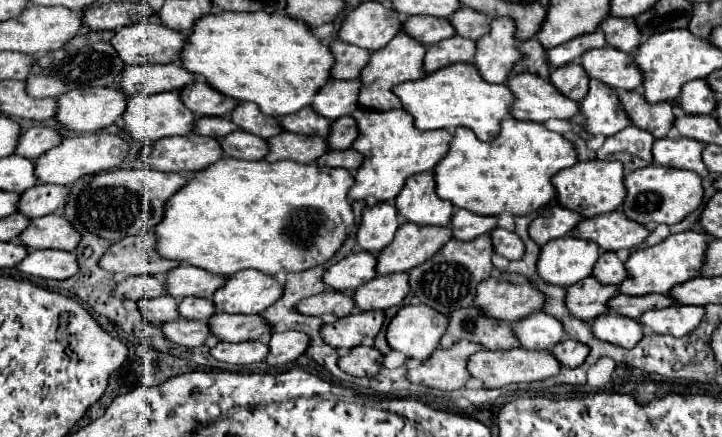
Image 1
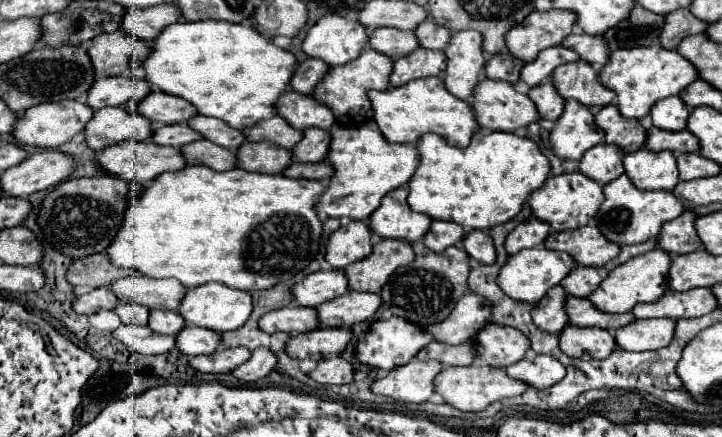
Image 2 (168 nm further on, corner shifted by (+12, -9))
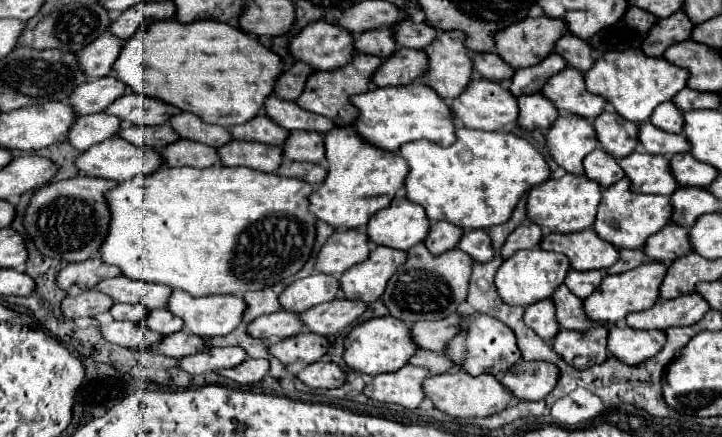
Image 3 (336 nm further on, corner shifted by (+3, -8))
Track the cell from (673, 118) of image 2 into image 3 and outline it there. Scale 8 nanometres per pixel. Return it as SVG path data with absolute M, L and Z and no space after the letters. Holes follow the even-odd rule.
M665 102L665 104L659 104L651 116L651 122L665 130L665 132L675 132L675 134L681 134L683 132L683 112L673 104L673 102Z

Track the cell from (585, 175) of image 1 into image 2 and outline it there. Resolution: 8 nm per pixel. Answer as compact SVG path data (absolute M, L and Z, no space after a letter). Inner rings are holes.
M576 171L576 173L562 173L548 177L540 189L530 193L528 205L532 209L532 215L548 223L554 231L566 231L566 229L580 229L588 225L594 213L598 213L602 199L604 199L602 185Z

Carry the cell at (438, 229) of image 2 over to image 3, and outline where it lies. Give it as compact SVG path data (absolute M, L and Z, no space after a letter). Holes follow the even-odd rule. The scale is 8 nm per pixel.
M433 222L429 236L425 238L425 246L431 250L431 254L443 254L447 250L453 250L457 246L457 240L461 240L463 230L449 224L449 222Z

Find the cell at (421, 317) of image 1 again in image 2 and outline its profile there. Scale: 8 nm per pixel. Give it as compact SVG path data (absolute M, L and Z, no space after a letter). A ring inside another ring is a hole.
M402 317L378 319L370 325L370 329L364 333L364 337L356 341L354 357L362 365L370 365L370 367L378 367L382 371L390 371L394 367L410 363L424 345L428 345L428 333L424 333L424 329L420 329L418 325L412 325L410 321L404 321Z

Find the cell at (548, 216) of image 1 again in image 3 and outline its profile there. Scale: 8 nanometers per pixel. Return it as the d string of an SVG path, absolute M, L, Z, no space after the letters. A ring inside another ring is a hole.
M525 222L525 224L517 226L517 228L509 234L509 238L507 238L507 242L505 242L501 254L503 254L503 258L509 258L509 256L513 256L517 250L537 248L537 246L541 244L541 238L543 238L541 226L539 226L539 224L533 224L533 222Z

